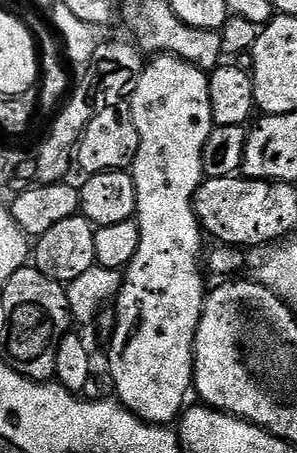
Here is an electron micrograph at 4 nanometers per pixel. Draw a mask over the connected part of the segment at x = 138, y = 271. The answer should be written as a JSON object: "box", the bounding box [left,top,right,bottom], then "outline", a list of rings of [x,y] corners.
{"box":[107,56,215,426],"outline":[[[152,56],[136,79],[129,104],[133,127],[137,127],[139,136],[137,155],[129,172],[137,187],[134,220],[139,222],[141,243],[137,247],[137,255],[133,255],[126,267],[123,285],[113,305],[115,328],[109,334],[111,350],[107,353],[107,365],[115,380],[114,396],[123,408],[150,425],[170,426],[184,412],[183,400],[193,389],[195,336],[209,292],[209,285],[203,282],[205,265],[199,262],[205,234],[195,214],[195,192],[205,180],[201,151],[205,151],[205,139],[209,139],[215,125],[213,107],[209,103],[209,76],[179,57]]]}

